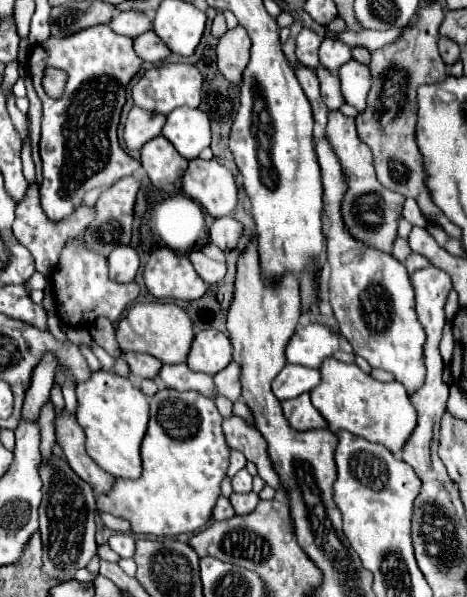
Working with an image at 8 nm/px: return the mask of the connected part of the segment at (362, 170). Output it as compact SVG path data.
M329 112L325 136L327 136L333 152L337 154L341 168L343 168L343 174L347 178L347 192L345 192L343 202L341 202L341 214L343 214L343 222L347 224L347 230L355 238L359 238L359 242L363 240L365 246L377 248L381 252L391 252L393 240L397 236L397 218L401 216L401 208L403 208L405 198L399 192L387 190L375 178L371 150L367 144L363 144L359 140L353 118L343 116L341 112Z

